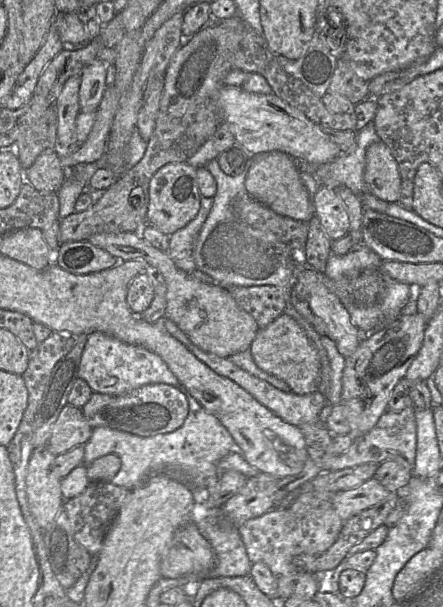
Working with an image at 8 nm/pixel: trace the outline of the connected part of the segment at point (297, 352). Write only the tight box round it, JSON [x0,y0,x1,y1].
[250,313,320,395]

